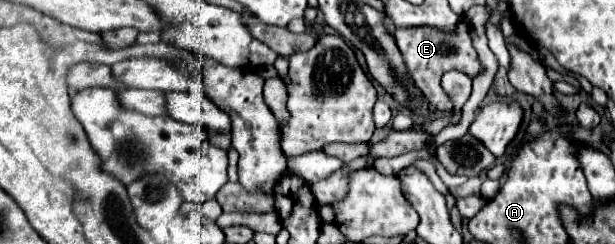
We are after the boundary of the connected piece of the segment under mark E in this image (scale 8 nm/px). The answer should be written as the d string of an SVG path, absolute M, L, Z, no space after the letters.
M460 17L456 29L458 31L454 31L450 35L438 27L402 27L402 29L394 31L396 43L402 51L402 57L406 59L406 65L410 67L410 73L414 75L414 79L418 79L418 87L422 87L422 93L426 95L428 103L434 105L438 111L450 111L454 107L450 97L446 95L446 91L440 85L440 79L446 71L456 69L456 71L466 73L472 79L484 71L484 67L478 61L478 53L472 45L470 33L460 31L460 29L470 29L468 21L464 17Z

